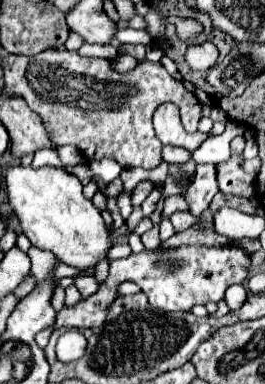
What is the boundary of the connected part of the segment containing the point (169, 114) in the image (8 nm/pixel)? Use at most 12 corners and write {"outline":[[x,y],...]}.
{"outline":[[163,103],[153,125],[163,145],[195,151],[211,133],[185,133],[179,109]]}

